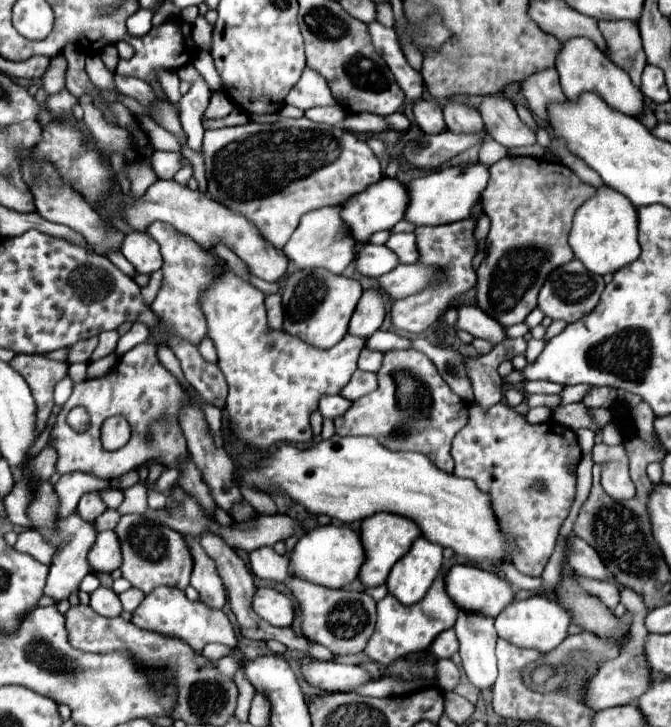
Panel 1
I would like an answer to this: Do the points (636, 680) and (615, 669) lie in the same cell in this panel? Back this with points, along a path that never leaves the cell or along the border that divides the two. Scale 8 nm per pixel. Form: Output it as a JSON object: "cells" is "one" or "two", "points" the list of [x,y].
{"cells":"one","points":[[622,682]]}

